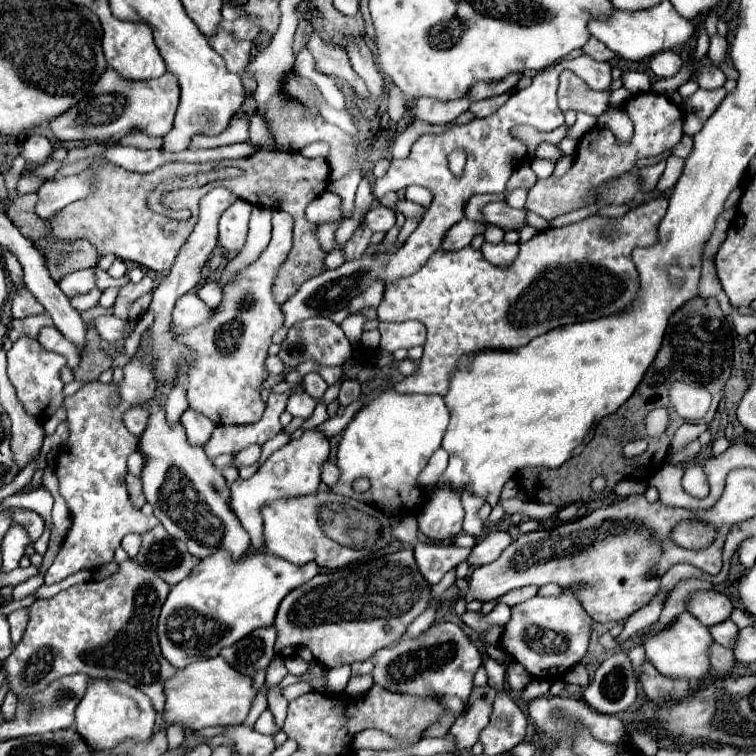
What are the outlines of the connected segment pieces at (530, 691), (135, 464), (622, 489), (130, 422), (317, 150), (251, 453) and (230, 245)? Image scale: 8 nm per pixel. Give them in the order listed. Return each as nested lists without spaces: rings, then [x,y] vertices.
[[[533,679],[523,691],[523,699],[529,702],[538,697],[548,696],[550,686],[545,680]]]
[[[135,451],[135,453],[129,457],[129,473],[135,475],[135,477],[141,477],[143,465],[145,465],[145,457],[143,457],[139,451]]]
[[[621,481],[615,487],[615,495],[629,497],[629,495],[635,495],[635,493],[645,493],[645,489],[647,489],[647,485],[639,483],[639,481]]]
[[[133,407],[125,413],[125,427],[133,433],[133,435],[141,435],[145,431],[145,425],[147,425],[147,419],[149,419],[149,413],[145,407]]]
[[[323,141],[311,143],[311,145],[307,145],[307,147],[301,149],[301,155],[309,159],[316,157],[326,158],[329,155],[329,143],[323,143]]]
[[[259,445],[247,447],[245,451],[241,451],[241,453],[235,455],[235,459],[231,461],[231,465],[237,467],[237,469],[241,469],[241,467],[245,467],[245,465],[253,465],[253,463],[259,459],[259,453],[261,453],[261,447],[259,447]]]
[[[237,199],[219,219],[219,237],[217,243],[229,253],[239,253],[247,241],[247,225],[253,205]]]

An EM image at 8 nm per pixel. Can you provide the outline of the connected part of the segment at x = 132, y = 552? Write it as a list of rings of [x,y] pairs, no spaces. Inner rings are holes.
[[[125,535],[123,541],[121,541],[121,547],[129,553],[129,557],[135,557],[139,553],[139,547],[141,547],[141,535]]]

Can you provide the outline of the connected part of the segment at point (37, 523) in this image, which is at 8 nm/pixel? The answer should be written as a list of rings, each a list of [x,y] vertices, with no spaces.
[[[15,509],[15,511],[13,511],[13,521],[15,521],[15,523],[21,523],[21,525],[29,531],[31,543],[37,541],[37,537],[41,537],[41,533],[43,533],[43,529],[45,529],[43,519],[41,519],[37,513],[31,513],[31,511],[21,513],[21,509]]]

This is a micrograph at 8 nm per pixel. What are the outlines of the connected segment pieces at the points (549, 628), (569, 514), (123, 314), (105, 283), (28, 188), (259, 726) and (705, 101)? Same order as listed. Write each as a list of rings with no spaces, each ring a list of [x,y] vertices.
[[[565,589],[561,597],[533,597],[525,603],[513,607],[511,619],[505,625],[501,647],[507,655],[511,655],[517,663],[521,663],[531,675],[543,677],[547,671],[567,673],[573,665],[577,665],[589,647],[591,635],[591,617],[583,609],[577,593],[573,589]]]
[[[571,503],[571,505],[567,505],[567,507],[561,507],[561,509],[555,513],[555,517],[557,517],[559,521],[571,521],[571,519],[575,519],[577,509],[579,509],[581,505],[583,505],[583,503]]]
[[[147,275],[140,282],[136,284],[130,283],[123,287],[119,291],[113,306],[114,315],[121,319],[128,319],[127,309],[130,307],[132,301],[135,301],[140,295],[152,291],[154,287],[154,281]]]
[[[93,267],[95,271],[95,283],[99,289],[107,289],[107,287],[123,287],[127,285],[127,277],[121,277],[121,279],[113,279],[107,271],[99,269],[99,267]]]
[[[25,175],[19,179],[17,183],[17,195],[25,195],[25,193],[35,193],[41,185],[43,177],[37,177],[37,175]]]
[[[267,708],[258,718],[254,725],[254,729],[261,733],[266,735],[276,735],[279,732],[279,729],[277,728],[273,714],[271,713],[270,709]]]
[[[721,87],[721,89],[717,89],[717,91],[697,89],[691,97],[683,99],[683,105],[693,107],[693,109],[697,111],[697,117],[699,117],[701,121],[707,121],[707,119],[713,115],[713,111],[719,107],[719,103],[723,101],[723,97],[725,97],[725,95],[727,95],[727,93],[725,93],[725,89],[723,89],[723,87]]]

